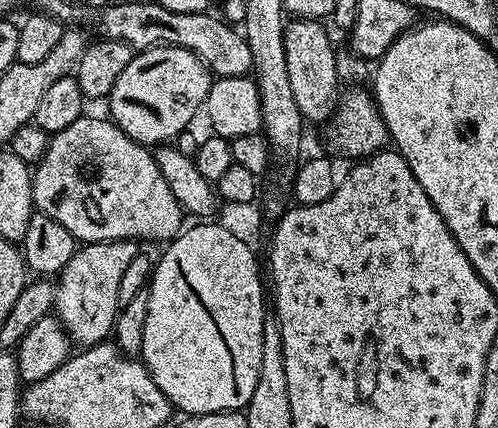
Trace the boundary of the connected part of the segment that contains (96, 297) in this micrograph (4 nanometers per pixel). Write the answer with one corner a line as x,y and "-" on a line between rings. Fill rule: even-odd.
106,239
104,243
87,243
78,246
67,261
61,274
56,276
57,301
55,314
61,320
70,340
82,348
94,347
110,338
119,310
119,281
127,265
139,253
132,239

